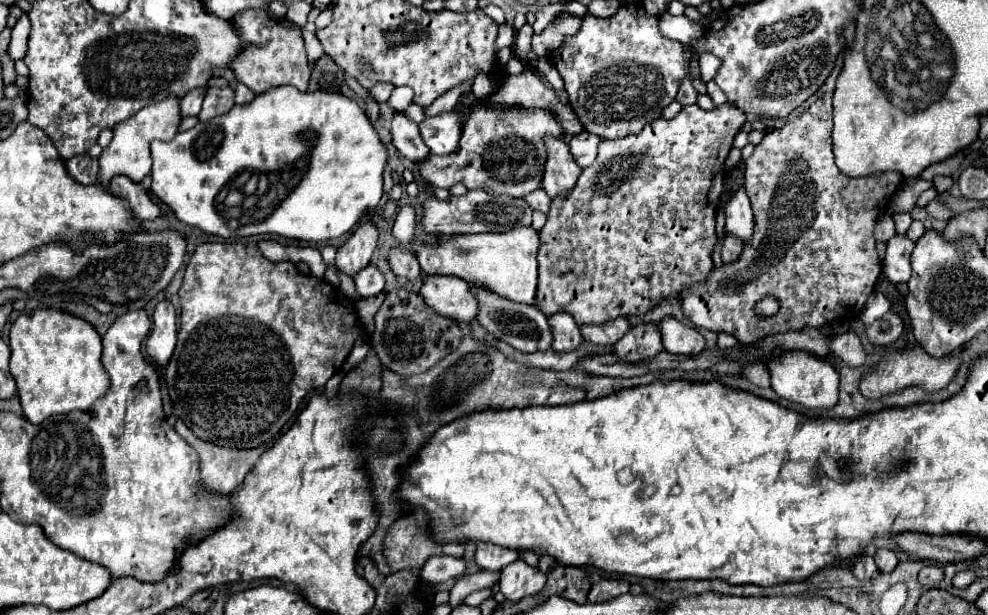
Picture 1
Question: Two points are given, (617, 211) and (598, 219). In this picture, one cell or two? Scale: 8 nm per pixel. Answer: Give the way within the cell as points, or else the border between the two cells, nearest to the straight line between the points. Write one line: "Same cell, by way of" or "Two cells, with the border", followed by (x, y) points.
Same cell, by way of (609, 219)

